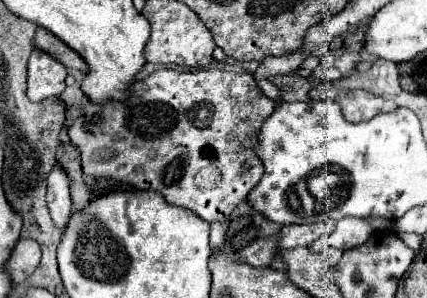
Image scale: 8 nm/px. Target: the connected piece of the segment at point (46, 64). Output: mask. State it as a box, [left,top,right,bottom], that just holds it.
[28,49,68,101]

